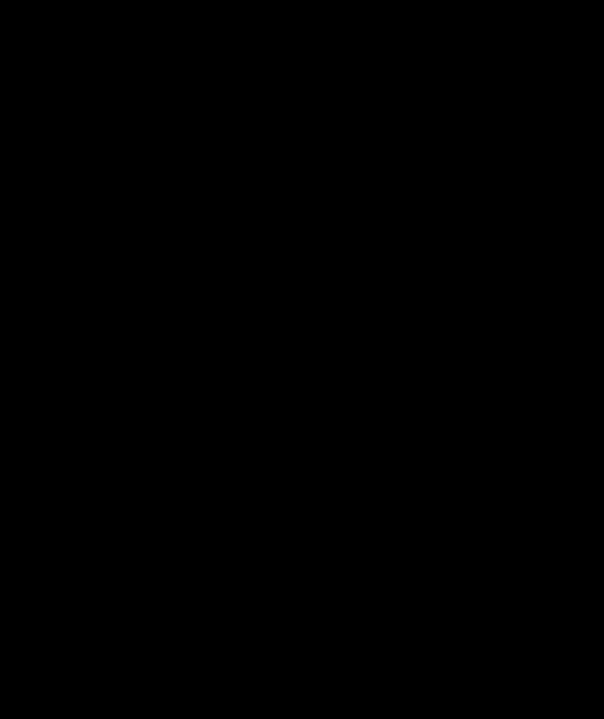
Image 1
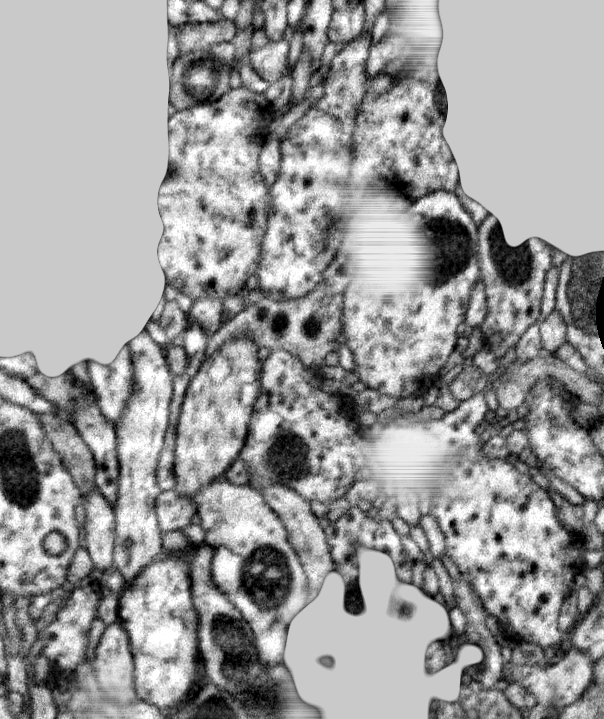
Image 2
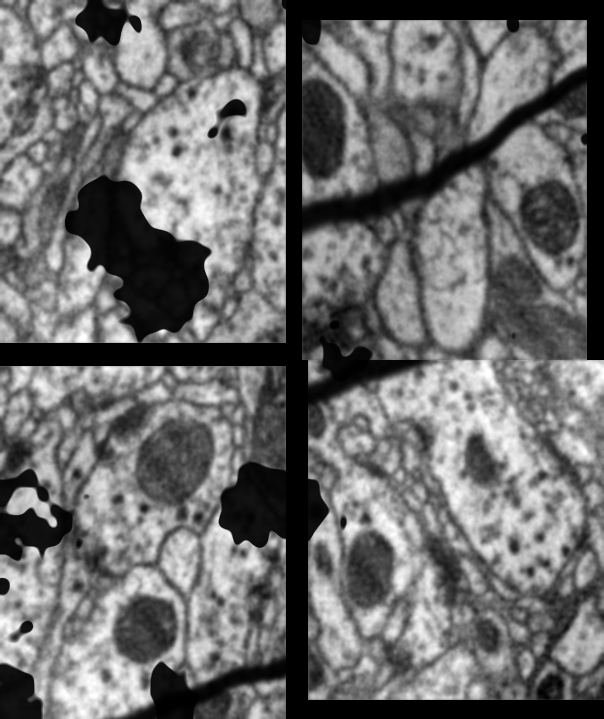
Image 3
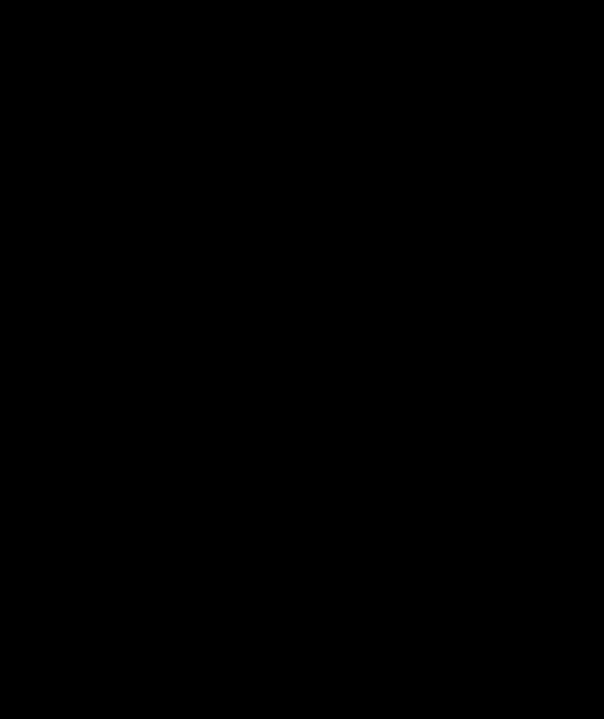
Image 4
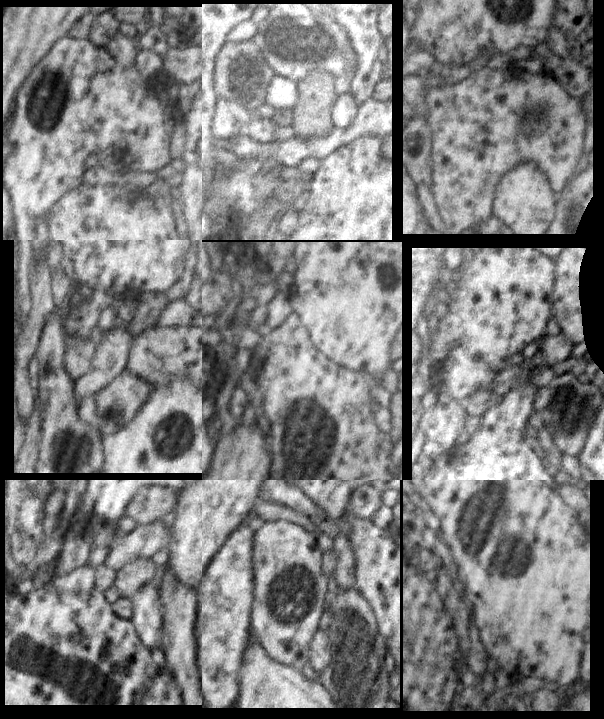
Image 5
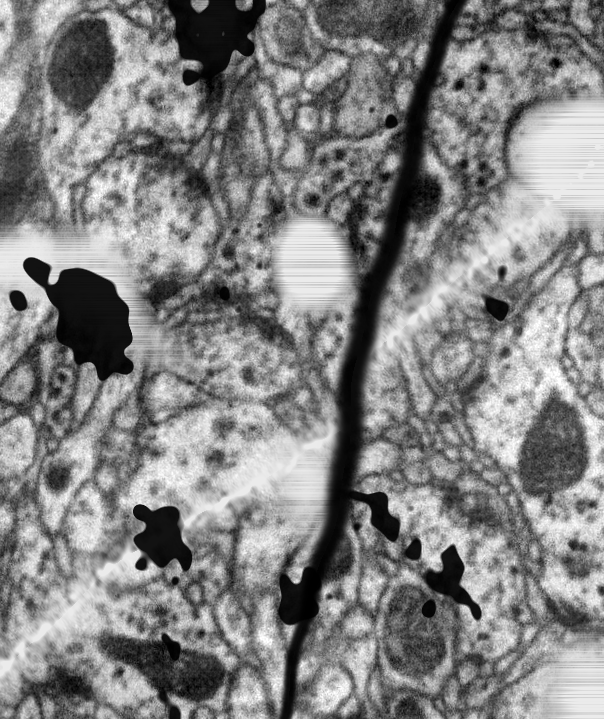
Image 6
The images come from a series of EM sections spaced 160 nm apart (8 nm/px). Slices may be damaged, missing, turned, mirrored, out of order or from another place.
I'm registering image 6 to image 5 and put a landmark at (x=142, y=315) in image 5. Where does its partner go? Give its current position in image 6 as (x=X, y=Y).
(x=169, y=303)

